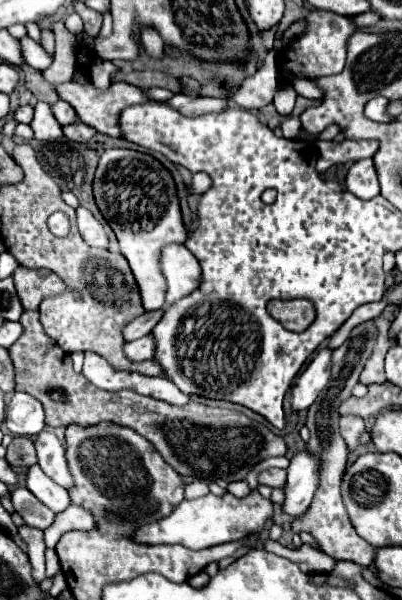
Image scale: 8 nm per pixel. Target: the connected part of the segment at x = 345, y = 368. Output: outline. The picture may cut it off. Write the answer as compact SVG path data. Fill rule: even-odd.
M371 321L367 323L361 323L357 325L347 341L333 351L331 355L331 377L329 377L329 383L327 387L323 387L323 391L319 393L317 401L309 407L307 411L307 421L305 425L309 427L311 431L311 439L307 441L307 451L309 453L315 453L321 461L321 475L319 475L319 487L317 487L317 493L309 505L309 509L305 511L303 517L299 517L297 521L293 521L293 531L295 533L309 533L317 539L319 547L323 553L327 553L329 557L333 557L335 561L353 561L353 563L359 563L363 567L369 567L373 563L373 555L375 555L375 549L359 539L359 535L355 535L355 529L347 517L347 511L345 511L345 505L343 505L343 499L341 499L341 477L345 473L345 467L347 467L347 455L349 455L349 447L347 443L343 441L341 433L339 433L339 413L337 413L337 407L341 401L345 401L347 397L351 397L351 389L355 387L355 383L359 381L359 375L375 347L375 327Z

